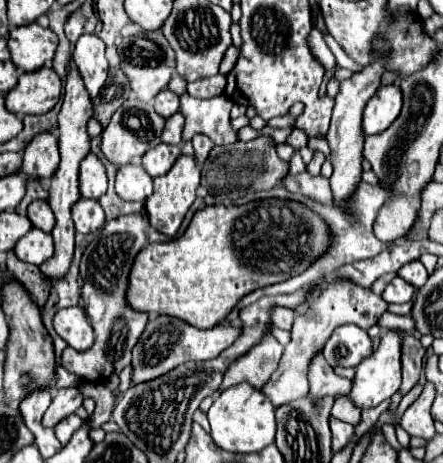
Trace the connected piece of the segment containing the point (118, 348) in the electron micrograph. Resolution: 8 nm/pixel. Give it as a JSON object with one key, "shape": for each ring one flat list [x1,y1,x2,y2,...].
{"shape":[[135,213,135,215,121,215,109,223,105,223,105,227,95,235,95,239,87,245,85,253,83,253,83,259,81,259,81,277,85,281,83,285,83,301,87,303,85,305,85,313,87,313,87,319,91,323,91,327,95,329,95,343,91,349,87,351,75,351,71,347,67,347,63,351,63,357,61,357,61,365,75,373,81,381,89,381,89,383,101,383,105,381,111,373,119,373,125,365,131,363,131,349,133,345,137,343,137,339,141,337,145,325,147,325,147,319,149,315,147,313,141,313,141,311,135,311,131,309,131,305,127,303,127,287,129,287,129,271,133,267,133,261,137,257,137,253,147,245,147,237,145,237,145,227,149,223,143,219,141,213]]}

